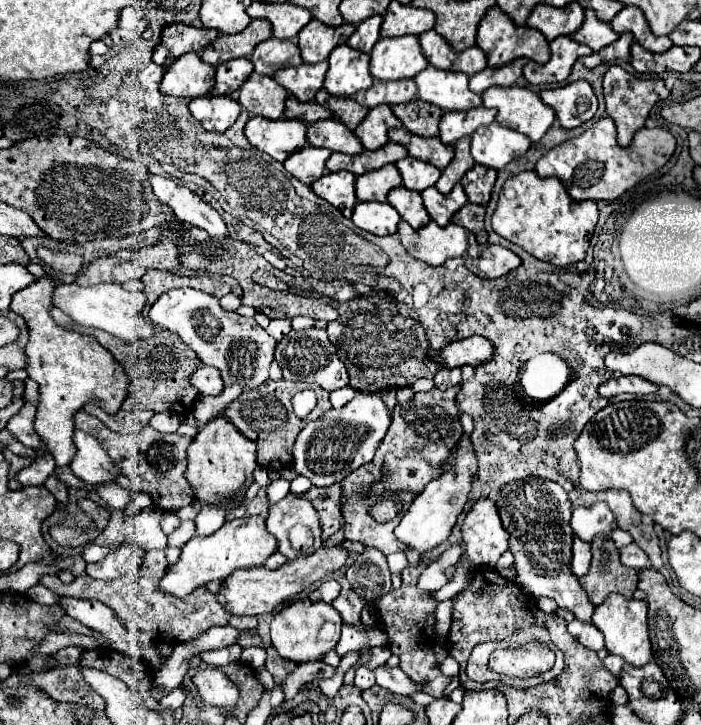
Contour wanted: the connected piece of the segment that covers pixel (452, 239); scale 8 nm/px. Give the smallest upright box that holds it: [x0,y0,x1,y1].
[397,221,467,267]

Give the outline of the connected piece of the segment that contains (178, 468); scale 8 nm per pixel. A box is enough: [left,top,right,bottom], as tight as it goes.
[75,409,193,513]

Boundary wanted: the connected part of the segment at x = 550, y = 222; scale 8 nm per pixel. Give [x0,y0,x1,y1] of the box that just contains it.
[491,171,597,267]

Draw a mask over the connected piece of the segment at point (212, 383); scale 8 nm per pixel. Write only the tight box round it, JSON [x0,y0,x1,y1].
[193,365,223,395]

